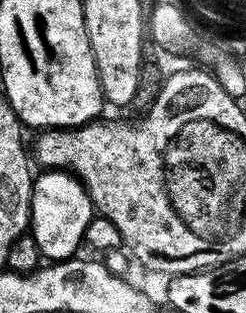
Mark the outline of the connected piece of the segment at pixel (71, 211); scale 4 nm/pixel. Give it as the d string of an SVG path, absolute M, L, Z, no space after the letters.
M44 170L32 183L30 234L41 255L52 262L71 258L84 242L84 233L94 217L94 207L80 179L63 170Z

